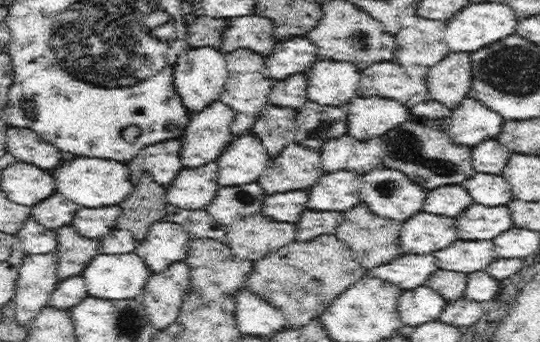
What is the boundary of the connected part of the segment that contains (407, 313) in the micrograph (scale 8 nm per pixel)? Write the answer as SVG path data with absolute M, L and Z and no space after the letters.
M425 284L415 289L403 290L399 301L399 315L405 325L418 325L437 320L446 305L445 299Z

